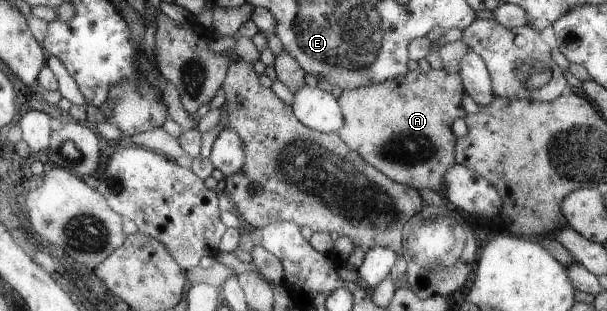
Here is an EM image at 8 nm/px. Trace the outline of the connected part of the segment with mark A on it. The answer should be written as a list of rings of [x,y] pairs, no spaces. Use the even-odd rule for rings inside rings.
[[[443,69],[426,73],[416,70],[396,80],[355,89],[343,88],[339,103],[345,122],[336,133],[363,162],[390,180],[418,192],[429,188],[441,194],[447,173],[454,168],[457,157],[455,142],[458,141],[449,126],[457,118],[465,119],[461,106],[463,94],[462,76]]]

